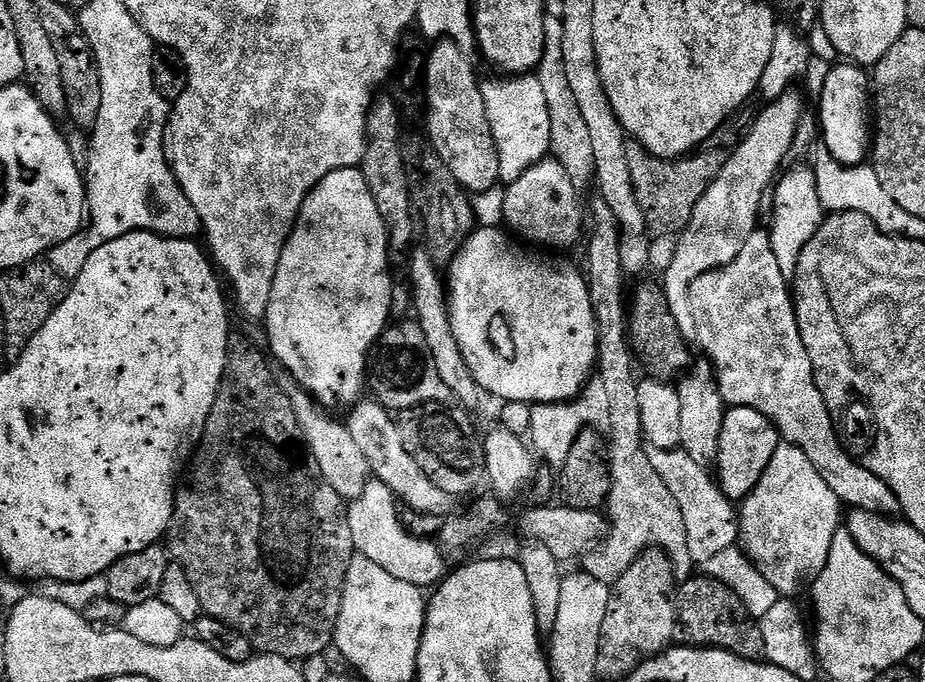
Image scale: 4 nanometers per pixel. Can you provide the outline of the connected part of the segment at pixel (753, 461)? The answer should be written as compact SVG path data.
M728 408L722 422L722 438L718 442L718 458L714 465L715 479L720 489L733 502L743 501L745 496L754 490L760 480L762 471L762 456L760 448L764 448L763 455L770 457L774 454L778 443L778 433L774 425L766 423L763 414L753 408Z

